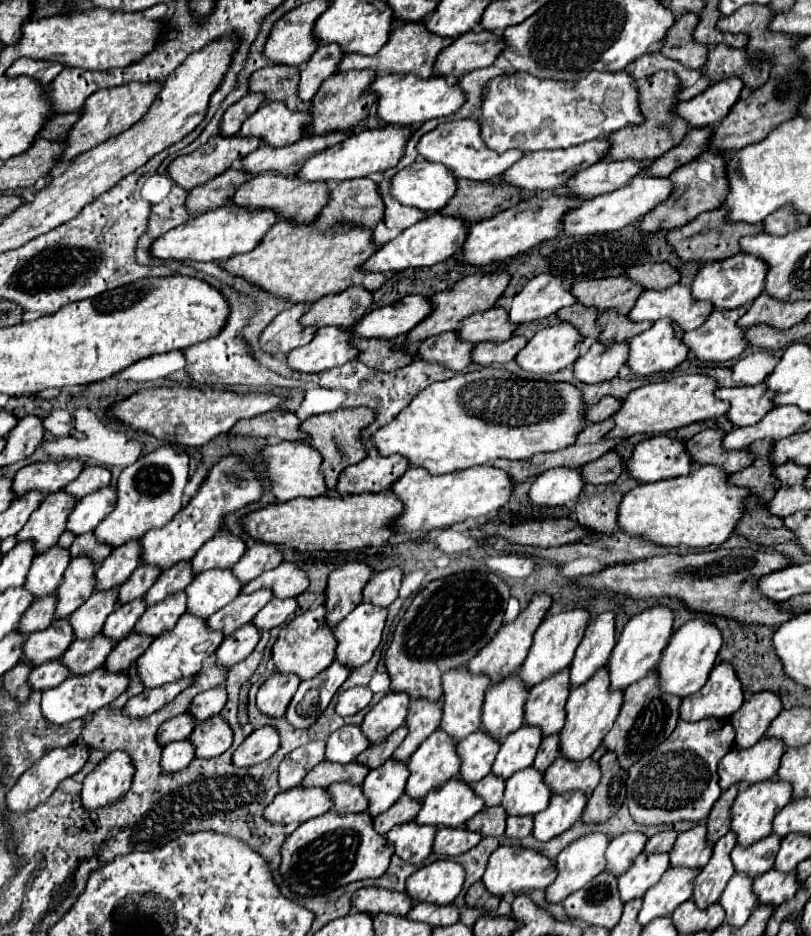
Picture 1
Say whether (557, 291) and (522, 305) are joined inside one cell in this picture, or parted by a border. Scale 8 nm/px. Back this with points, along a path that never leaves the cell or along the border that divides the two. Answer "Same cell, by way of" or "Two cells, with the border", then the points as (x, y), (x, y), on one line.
Same cell, by way of (539, 300)

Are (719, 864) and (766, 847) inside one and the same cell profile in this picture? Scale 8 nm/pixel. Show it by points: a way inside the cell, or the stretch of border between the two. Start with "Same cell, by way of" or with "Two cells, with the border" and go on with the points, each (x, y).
Two cells, with the border (736, 871), (735, 867), (733, 866), (733, 861), (731, 860), (730, 853), (733, 851), (733, 848), (737, 844)

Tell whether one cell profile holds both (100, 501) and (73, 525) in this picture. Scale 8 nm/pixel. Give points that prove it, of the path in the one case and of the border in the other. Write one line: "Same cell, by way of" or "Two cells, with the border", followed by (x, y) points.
Same cell, by way of (79, 515)

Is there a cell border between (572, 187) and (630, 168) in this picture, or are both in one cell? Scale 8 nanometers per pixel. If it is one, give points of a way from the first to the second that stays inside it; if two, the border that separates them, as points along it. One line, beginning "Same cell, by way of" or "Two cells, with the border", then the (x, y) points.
Same cell, by way of (608, 186)

